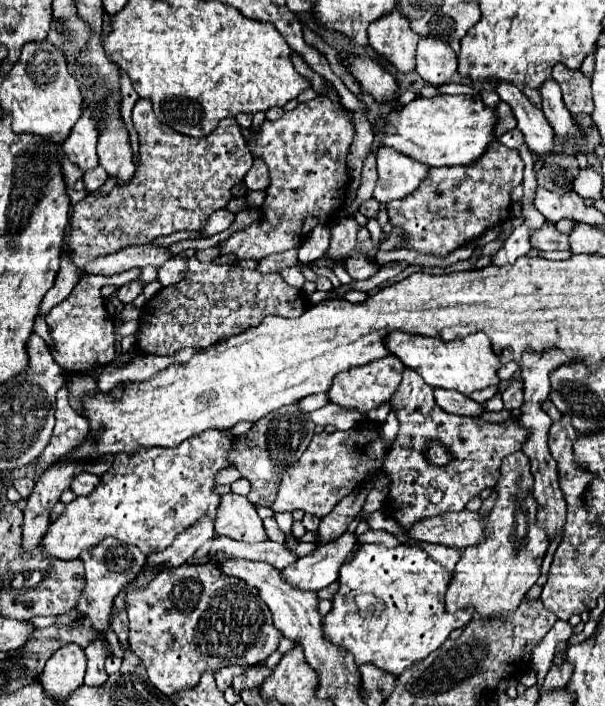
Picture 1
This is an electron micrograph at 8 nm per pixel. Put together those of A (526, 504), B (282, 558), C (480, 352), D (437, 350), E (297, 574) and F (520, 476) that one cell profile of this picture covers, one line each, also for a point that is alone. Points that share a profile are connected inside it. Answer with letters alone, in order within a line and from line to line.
A F
B
C D
E

